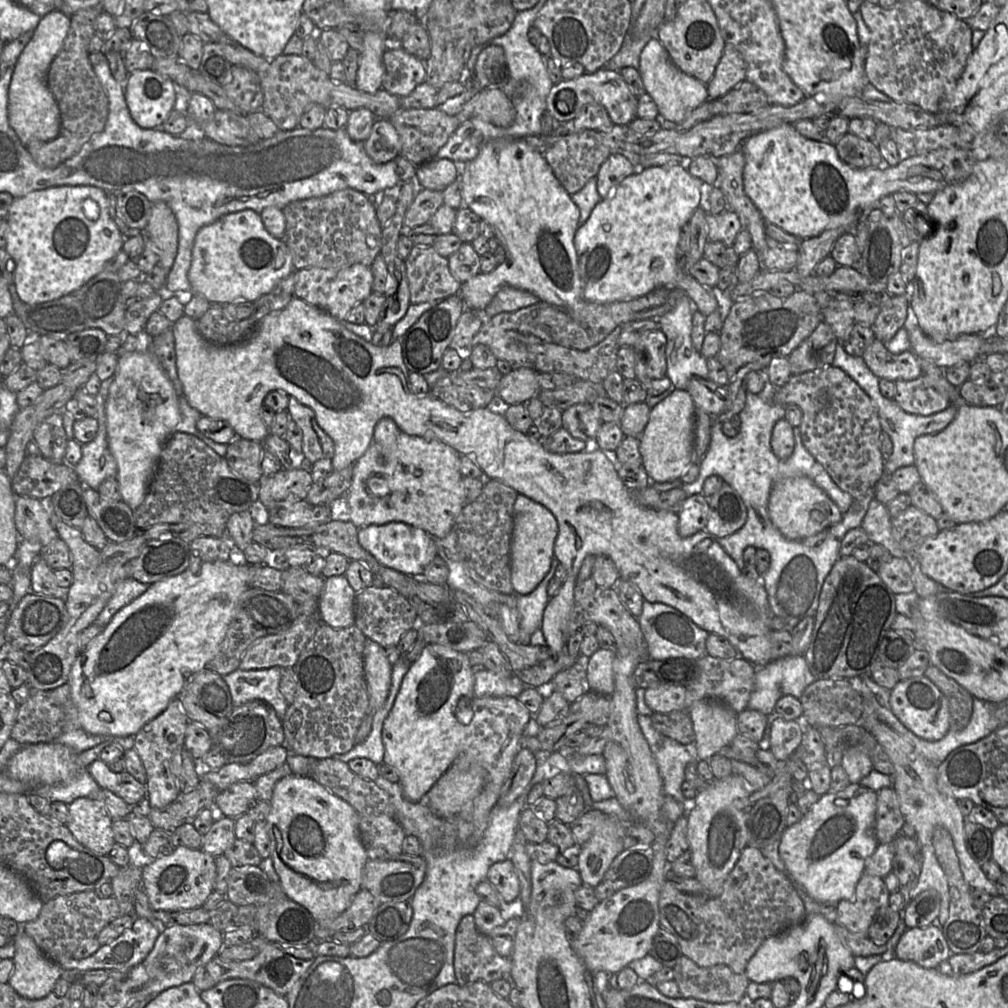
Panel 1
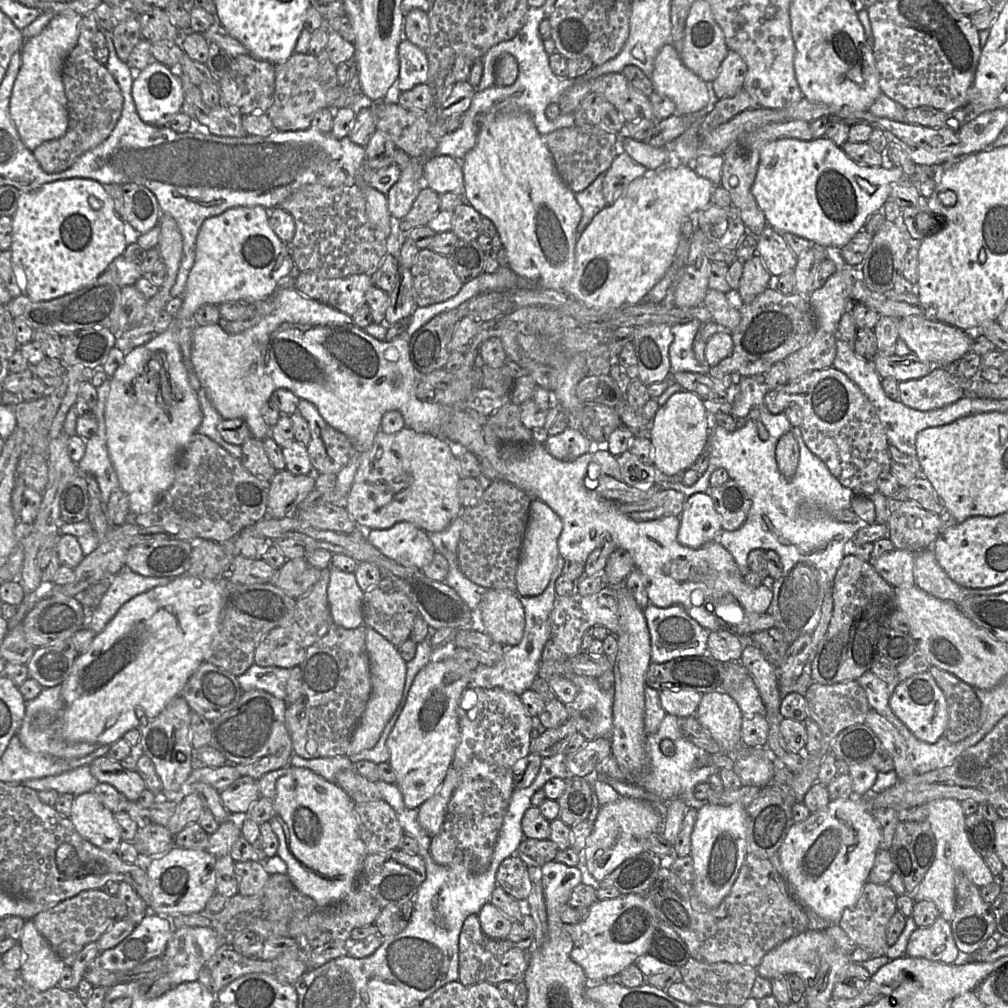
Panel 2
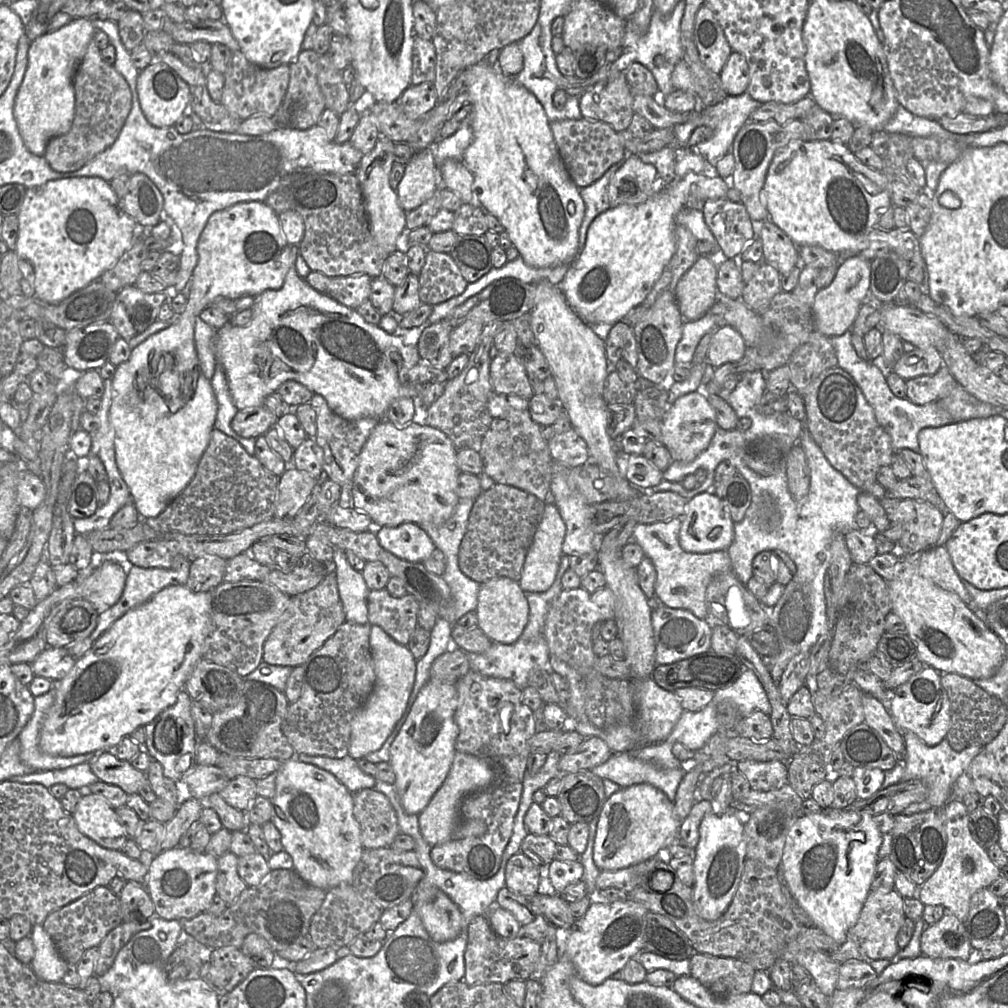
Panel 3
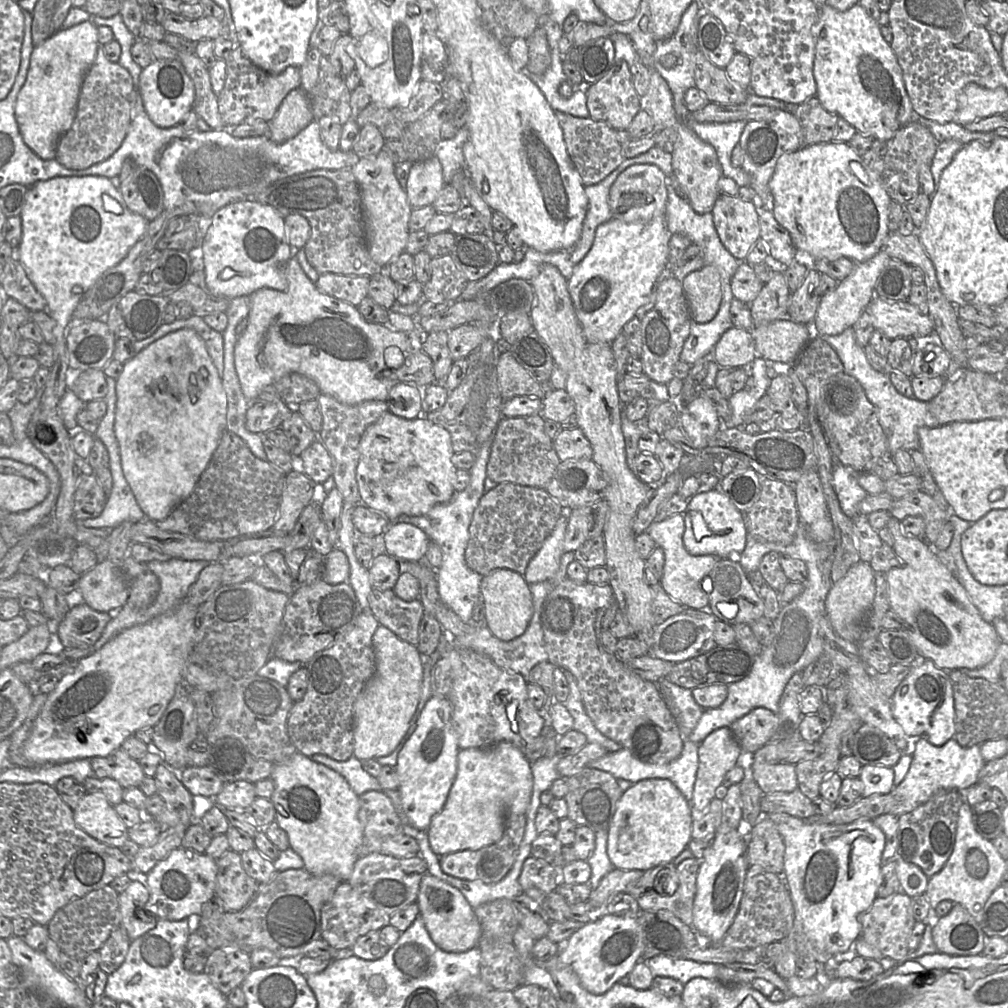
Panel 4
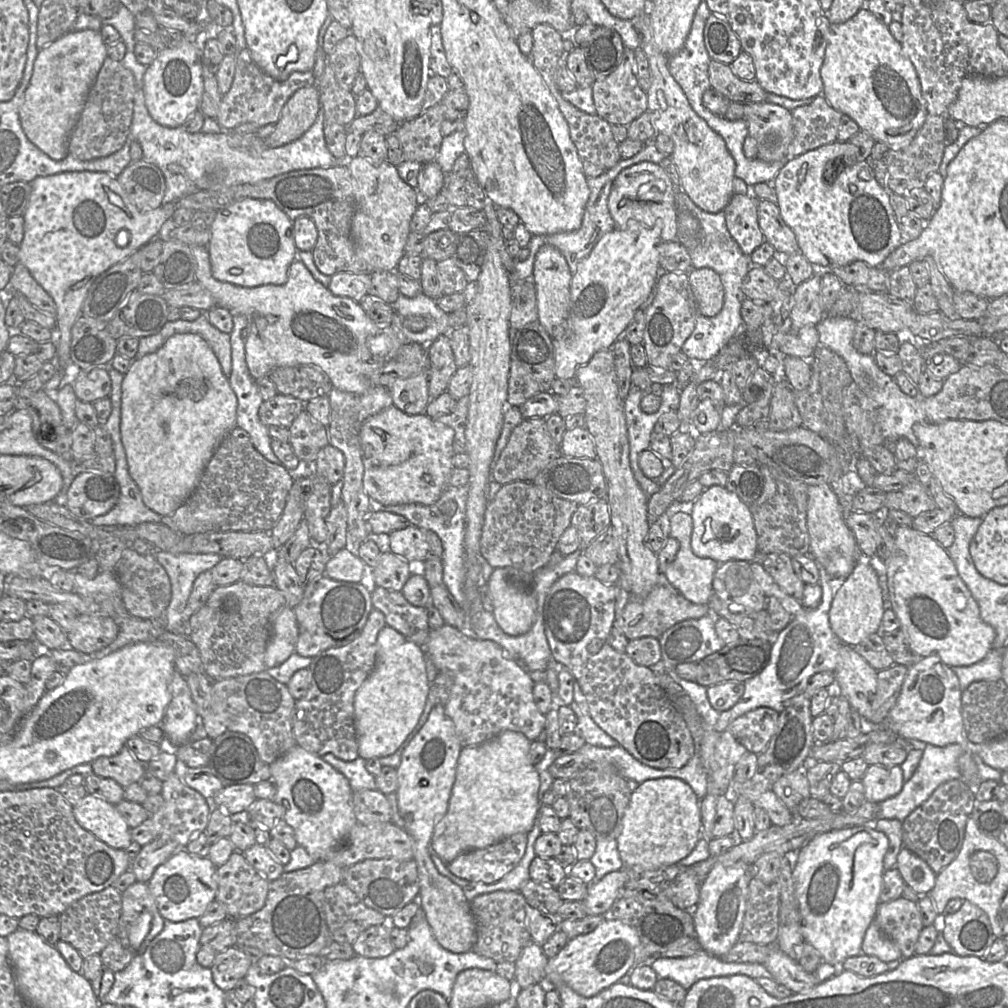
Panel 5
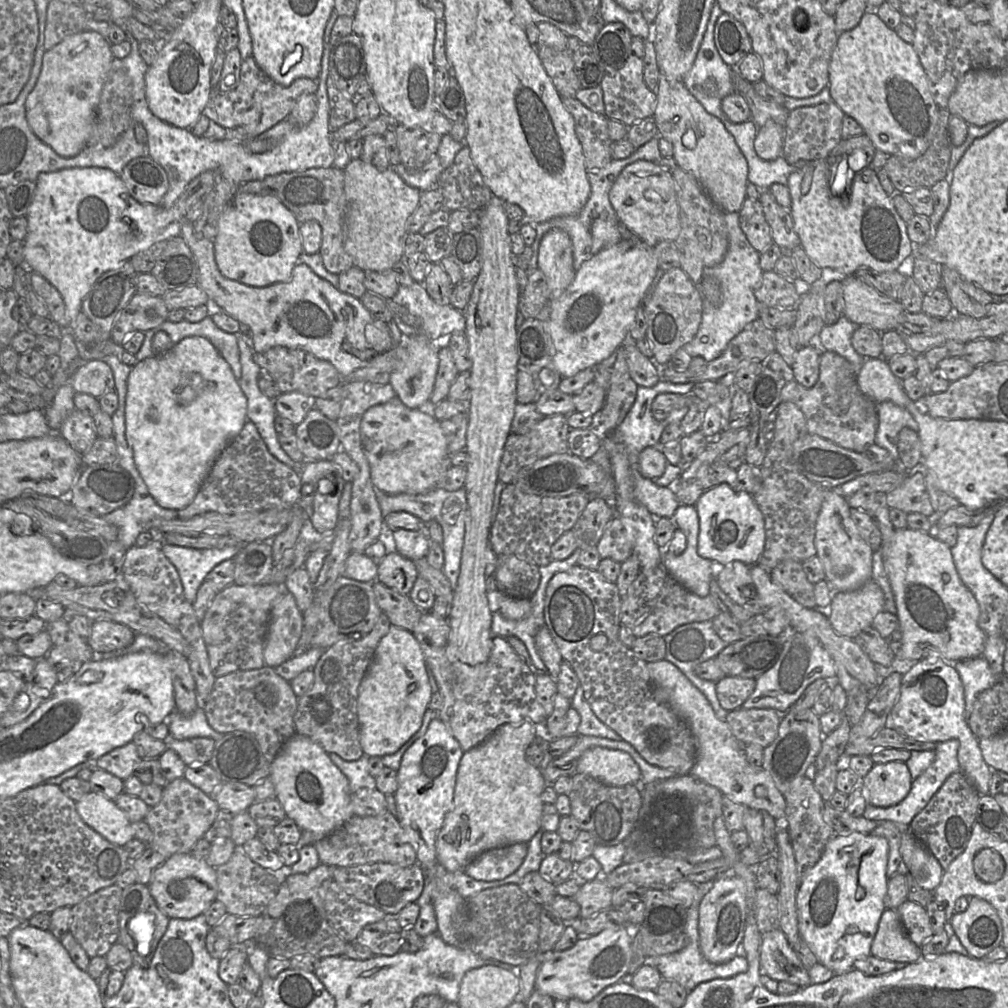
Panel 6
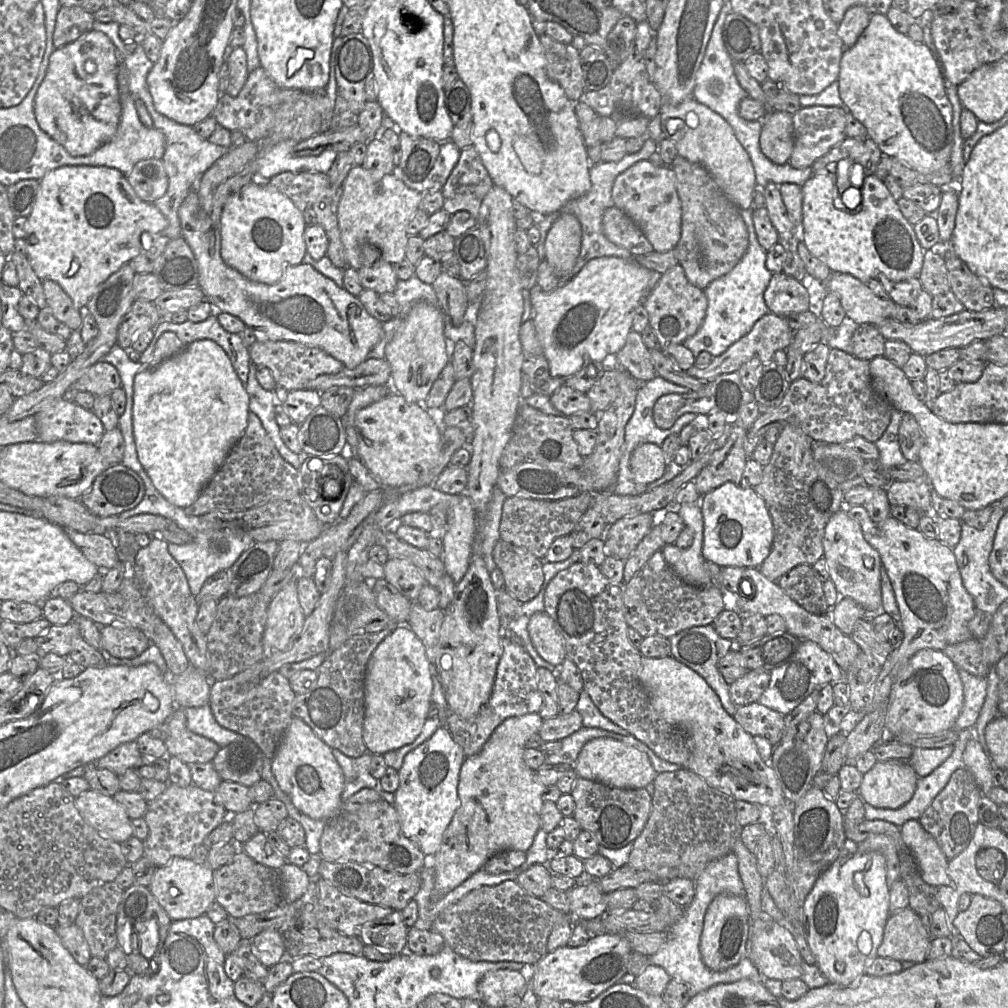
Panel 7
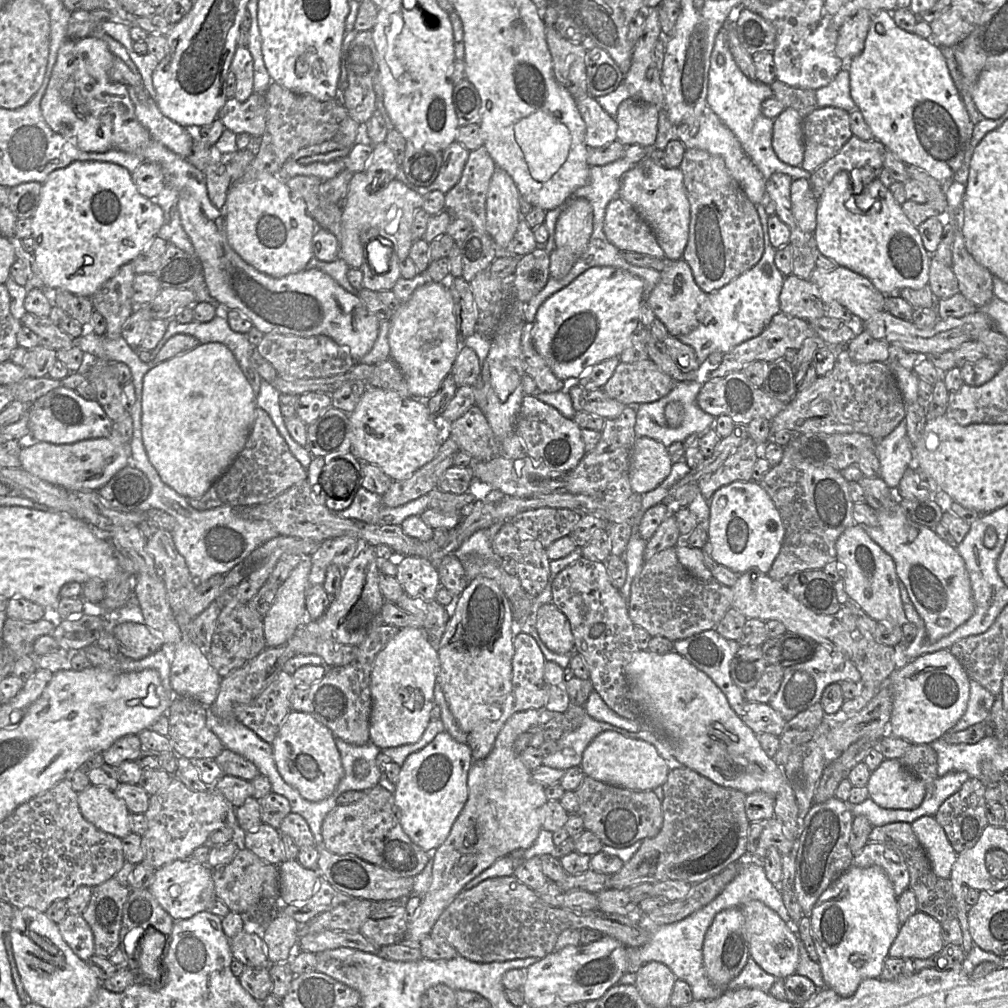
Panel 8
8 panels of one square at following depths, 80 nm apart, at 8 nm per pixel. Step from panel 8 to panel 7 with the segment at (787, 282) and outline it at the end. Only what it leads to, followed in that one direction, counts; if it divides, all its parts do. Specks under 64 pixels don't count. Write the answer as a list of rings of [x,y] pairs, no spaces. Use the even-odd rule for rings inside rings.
[[[773,273],[764,292],[770,313],[781,317],[816,308],[816,294],[807,282],[801,282],[784,273]]]

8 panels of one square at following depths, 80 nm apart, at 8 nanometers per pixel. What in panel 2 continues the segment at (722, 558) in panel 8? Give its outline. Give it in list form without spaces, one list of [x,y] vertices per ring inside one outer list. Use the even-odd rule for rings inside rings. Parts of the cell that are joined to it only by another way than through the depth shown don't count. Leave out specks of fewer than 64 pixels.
[[[696,493],[688,497],[679,518],[681,524],[677,539],[689,548],[697,549],[716,541],[723,531],[721,516],[708,493]]]

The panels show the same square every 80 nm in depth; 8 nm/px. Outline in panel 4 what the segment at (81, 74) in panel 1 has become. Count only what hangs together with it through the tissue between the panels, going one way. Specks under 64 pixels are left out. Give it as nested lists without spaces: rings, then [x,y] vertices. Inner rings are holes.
[[[100,45],[95,61],[83,80],[73,124],[57,143],[55,160],[70,170],[83,170],[109,158],[118,150],[127,135],[135,102],[134,84],[130,73],[117,62],[110,62]]]

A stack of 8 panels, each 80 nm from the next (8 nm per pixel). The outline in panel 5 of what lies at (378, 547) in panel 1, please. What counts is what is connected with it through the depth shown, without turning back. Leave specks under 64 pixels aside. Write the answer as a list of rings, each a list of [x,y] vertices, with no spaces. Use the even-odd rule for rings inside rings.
[[[413,525],[389,533],[389,544],[390,552],[412,565],[422,564],[429,555],[424,531]]]

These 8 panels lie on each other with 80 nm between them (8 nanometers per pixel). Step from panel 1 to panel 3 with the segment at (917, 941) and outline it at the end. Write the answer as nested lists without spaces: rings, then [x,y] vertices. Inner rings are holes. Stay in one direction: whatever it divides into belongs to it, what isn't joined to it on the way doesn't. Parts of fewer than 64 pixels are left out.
[[[945,908],[941,919],[923,930],[920,950],[930,958],[967,960],[973,947],[963,921]]]

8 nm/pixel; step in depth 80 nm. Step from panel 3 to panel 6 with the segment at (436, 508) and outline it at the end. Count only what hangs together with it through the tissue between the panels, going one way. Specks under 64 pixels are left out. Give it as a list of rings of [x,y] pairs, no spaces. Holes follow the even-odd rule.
[[[397,396],[370,407],[362,415],[360,438],[363,453],[370,468],[370,478],[376,490],[397,495],[425,493],[437,487],[442,474],[450,466],[446,437],[438,421],[428,408],[408,408]]]

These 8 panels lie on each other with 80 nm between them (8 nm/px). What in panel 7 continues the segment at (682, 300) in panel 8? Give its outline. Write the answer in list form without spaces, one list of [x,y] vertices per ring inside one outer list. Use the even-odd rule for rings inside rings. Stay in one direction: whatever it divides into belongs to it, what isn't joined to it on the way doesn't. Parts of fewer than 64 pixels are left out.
[[[677,263],[661,276],[656,287],[648,293],[643,305],[648,311],[649,326],[657,338],[658,347],[664,351],[667,346],[681,344],[698,331],[706,316],[708,300],[704,290],[693,285],[684,268]]]

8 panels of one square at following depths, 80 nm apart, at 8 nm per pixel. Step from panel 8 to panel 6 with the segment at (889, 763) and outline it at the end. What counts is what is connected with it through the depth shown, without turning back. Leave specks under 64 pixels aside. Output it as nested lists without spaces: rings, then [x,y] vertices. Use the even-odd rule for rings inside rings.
[[[891,761],[874,764],[860,783],[868,805],[890,807],[907,796],[912,781],[906,762]]]

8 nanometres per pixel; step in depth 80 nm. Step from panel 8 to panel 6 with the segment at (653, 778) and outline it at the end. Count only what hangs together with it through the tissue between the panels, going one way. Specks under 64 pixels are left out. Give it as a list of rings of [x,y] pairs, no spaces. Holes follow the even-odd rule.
[[[604,747],[587,749],[578,759],[576,770],[616,787],[635,785],[641,778],[638,764],[628,753]]]

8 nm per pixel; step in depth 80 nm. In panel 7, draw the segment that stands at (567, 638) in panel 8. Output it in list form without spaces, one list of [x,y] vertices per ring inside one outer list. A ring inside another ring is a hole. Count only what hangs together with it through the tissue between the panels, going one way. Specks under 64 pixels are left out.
[[[545,611],[533,614],[528,631],[540,657],[555,668],[561,666],[567,658],[565,646],[550,616]]]

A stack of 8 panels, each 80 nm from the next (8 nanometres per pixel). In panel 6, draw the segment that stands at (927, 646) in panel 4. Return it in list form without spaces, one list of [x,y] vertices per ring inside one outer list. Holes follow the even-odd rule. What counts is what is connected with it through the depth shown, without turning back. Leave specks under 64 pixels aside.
[[[902,528],[895,529],[892,539],[878,550],[883,556],[902,632],[902,645],[891,665],[878,667],[879,685],[893,672],[905,674],[929,652],[938,652],[956,662],[982,656],[985,633],[978,625],[979,605],[962,583],[950,547],[925,532]]]

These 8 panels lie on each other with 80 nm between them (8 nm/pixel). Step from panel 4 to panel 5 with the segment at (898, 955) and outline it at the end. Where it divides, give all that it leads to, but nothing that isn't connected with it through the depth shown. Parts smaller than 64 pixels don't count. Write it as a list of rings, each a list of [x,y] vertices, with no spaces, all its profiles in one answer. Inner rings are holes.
[[[903,896],[890,902],[880,902],[874,923],[899,948],[902,959],[915,954],[915,944],[924,927],[917,903]]]

